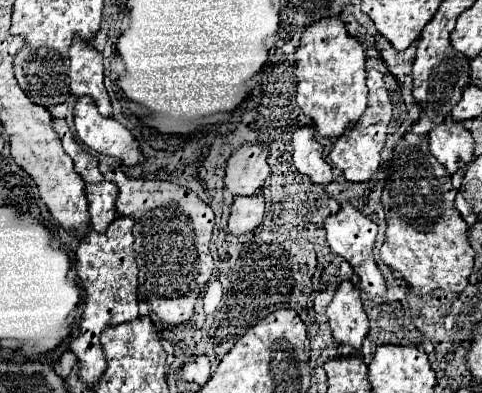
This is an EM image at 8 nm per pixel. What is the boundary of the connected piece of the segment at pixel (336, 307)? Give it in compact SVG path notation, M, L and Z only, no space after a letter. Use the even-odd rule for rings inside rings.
M343 279L337 287L327 307L327 317L335 341L347 343L355 351L359 351L361 341L369 333L369 319L363 311L359 289L349 279Z

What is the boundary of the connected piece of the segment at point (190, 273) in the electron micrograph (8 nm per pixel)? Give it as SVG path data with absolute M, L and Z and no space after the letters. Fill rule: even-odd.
M109 167L103 177L119 187L115 209L135 219L133 237L139 265L139 289L151 303L159 323L179 325L193 317L193 307L213 273L209 239L213 231L213 211L197 193L171 181L137 181L123 171Z

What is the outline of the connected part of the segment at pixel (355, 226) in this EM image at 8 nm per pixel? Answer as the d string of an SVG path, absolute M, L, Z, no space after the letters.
M343 203L341 209L333 215L329 215L323 223L325 231L327 231L327 243L331 247L331 253L337 253L341 255L351 267L353 267L353 273L359 275L359 289L369 293L371 297L379 297L383 295L387 289L385 289L385 279L373 259L373 245L375 245L375 237L377 237L377 225L367 219L363 213L359 213L351 203Z

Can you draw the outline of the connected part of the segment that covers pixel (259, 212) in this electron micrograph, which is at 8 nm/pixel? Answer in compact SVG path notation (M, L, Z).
M263 193L255 195L237 195L231 205L229 215L229 231L233 235L243 235L247 231L253 231L265 213L265 197Z

